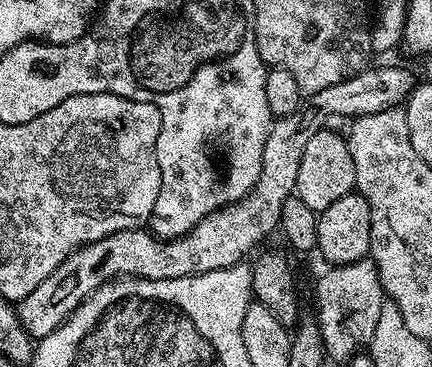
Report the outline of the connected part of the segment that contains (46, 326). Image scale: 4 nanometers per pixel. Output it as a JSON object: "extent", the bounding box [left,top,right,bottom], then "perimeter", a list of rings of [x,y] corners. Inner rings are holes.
{"extent":[16,65,415,339],"perimeter":[[[397,65],[373,68],[366,67],[361,73],[343,79],[343,83],[323,87],[323,91],[312,94],[290,117],[276,118],[265,140],[255,187],[243,199],[224,205],[204,217],[182,237],[158,239],[144,228],[126,227],[98,241],[90,241],[67,255],[67,259],[63,259],[63,263],[59,263],[59,267],[55,267],[55,271],[51,271],[51,275],[35,287],[35,291],[31,291],[31,295],[16,302],[17,317],[29,336],[40,339],[51,335],[51,331],[59,328],[99,286],[118,277],[179,279],[242,264],[246,260],[245,253],[251,252],[272,229],[280,226],[284,201],[294,196],[297,187],[301,158],[297,151],[305,146],[307,139],[311,139],[327,115],[356,119],[396,109],[408,101],[415,84],[411,70],[400,69]]]}

